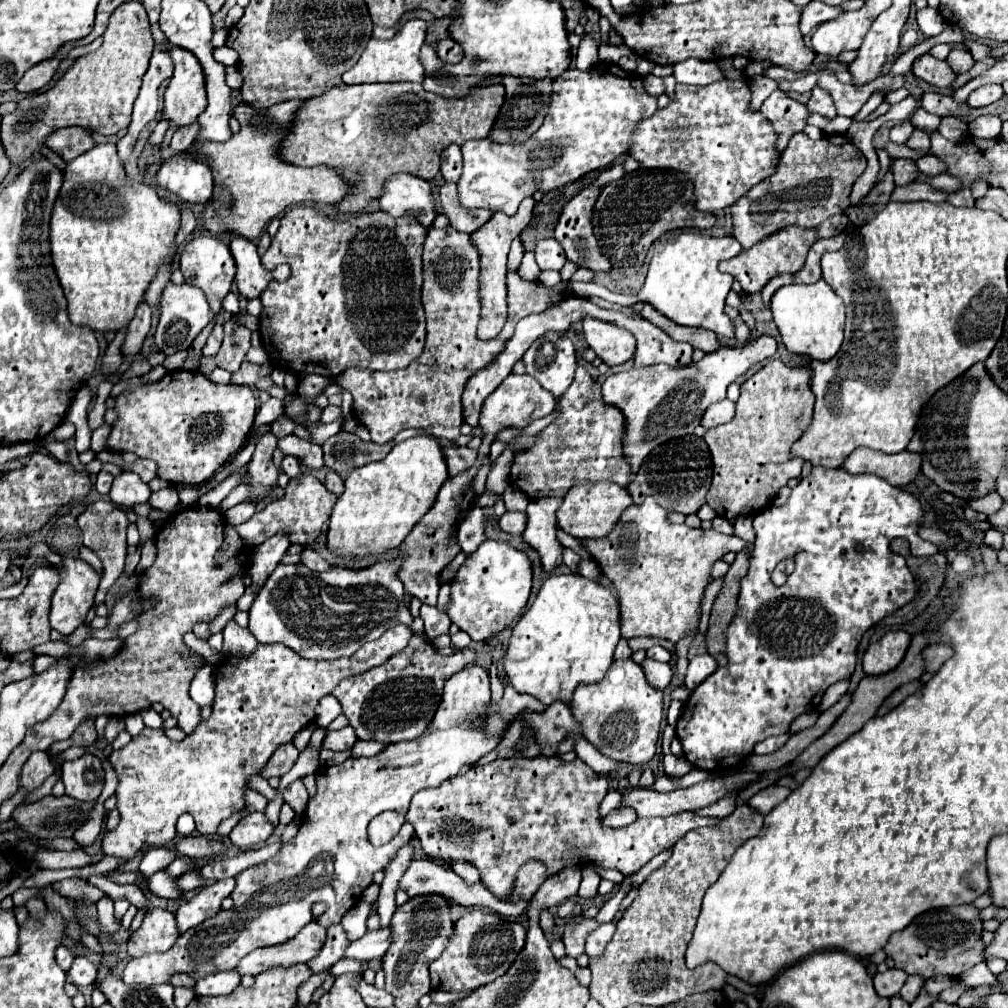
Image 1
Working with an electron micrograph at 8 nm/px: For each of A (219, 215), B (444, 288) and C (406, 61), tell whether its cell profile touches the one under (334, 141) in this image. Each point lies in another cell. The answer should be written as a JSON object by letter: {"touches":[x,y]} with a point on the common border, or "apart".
{"A":{"touches":[311,166]},"B":"apart","C":{"touches":[397,81]}}

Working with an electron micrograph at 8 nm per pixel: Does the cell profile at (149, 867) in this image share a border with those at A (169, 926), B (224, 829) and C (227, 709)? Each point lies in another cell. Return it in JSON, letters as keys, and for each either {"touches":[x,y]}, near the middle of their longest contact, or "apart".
{"A":"apart","B":"apart","C":{"touches":[155,846]}}

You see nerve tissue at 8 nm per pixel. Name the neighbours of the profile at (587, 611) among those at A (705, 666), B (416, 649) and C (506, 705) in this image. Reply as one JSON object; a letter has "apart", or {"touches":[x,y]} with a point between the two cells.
{"A":"apart","B":"apart","C":{"touches":[520,692]}}

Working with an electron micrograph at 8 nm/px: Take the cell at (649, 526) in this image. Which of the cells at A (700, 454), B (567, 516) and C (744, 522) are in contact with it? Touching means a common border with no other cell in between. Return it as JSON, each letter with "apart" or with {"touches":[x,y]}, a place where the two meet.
{"A":{"touches":[654,500]},"B":{"touches":[611,530]},"C":{"touches":[740,537]}}

